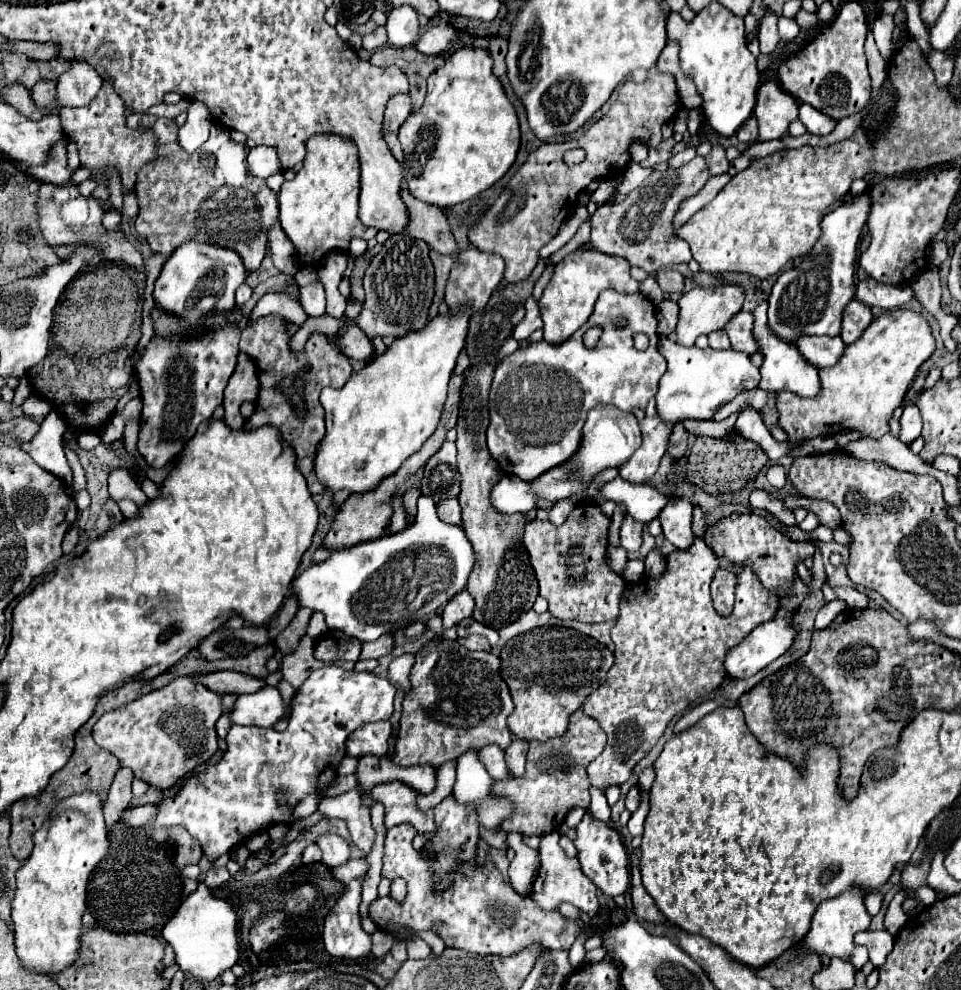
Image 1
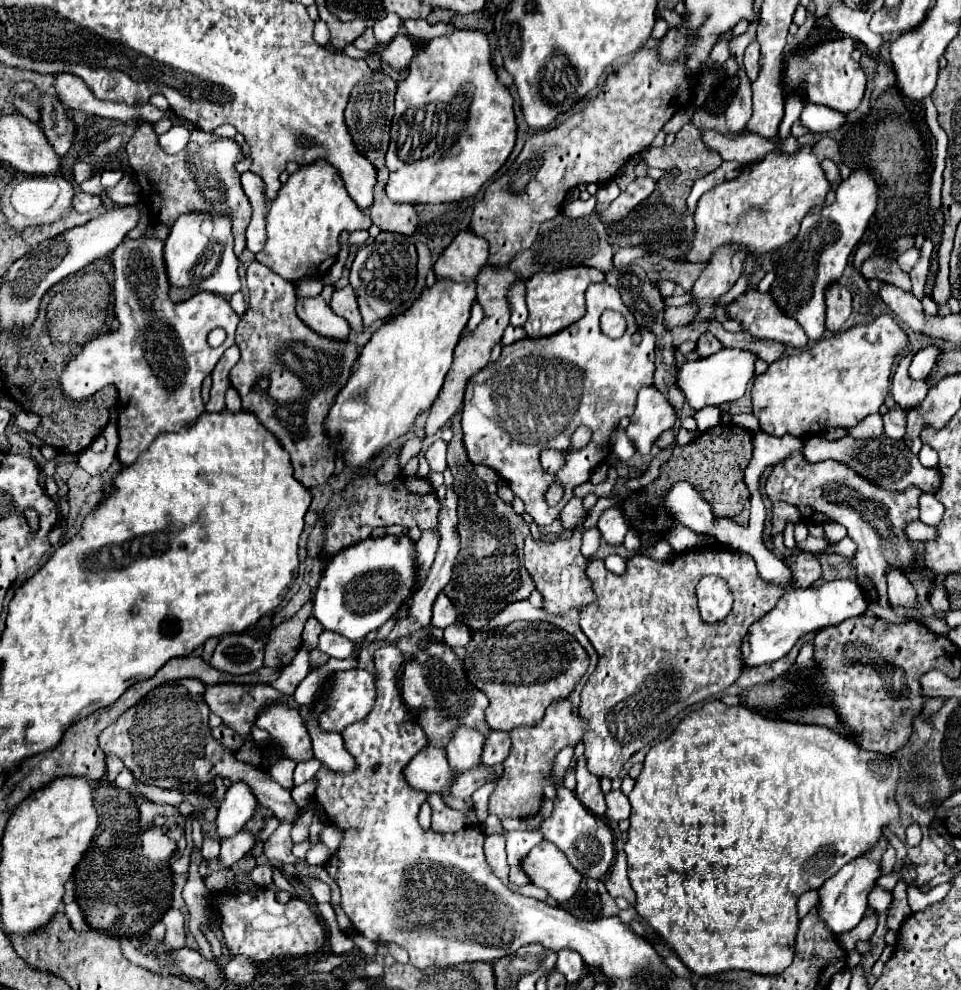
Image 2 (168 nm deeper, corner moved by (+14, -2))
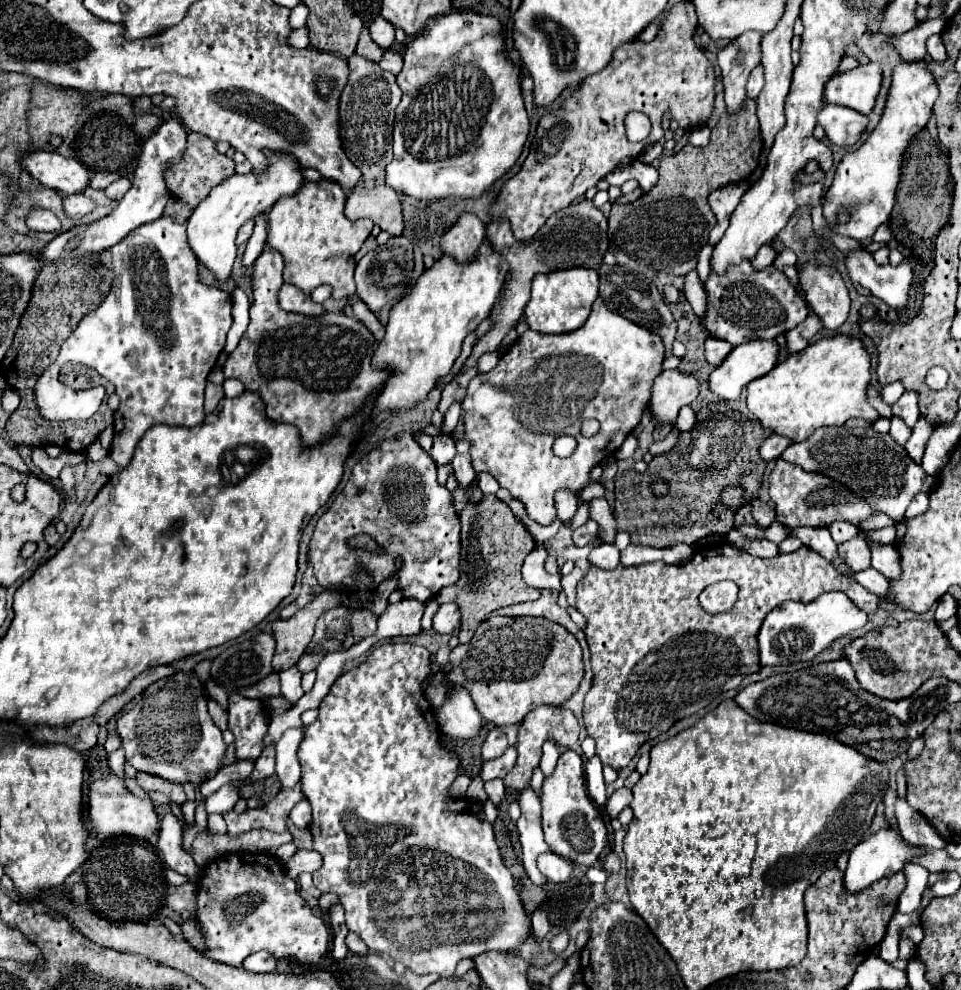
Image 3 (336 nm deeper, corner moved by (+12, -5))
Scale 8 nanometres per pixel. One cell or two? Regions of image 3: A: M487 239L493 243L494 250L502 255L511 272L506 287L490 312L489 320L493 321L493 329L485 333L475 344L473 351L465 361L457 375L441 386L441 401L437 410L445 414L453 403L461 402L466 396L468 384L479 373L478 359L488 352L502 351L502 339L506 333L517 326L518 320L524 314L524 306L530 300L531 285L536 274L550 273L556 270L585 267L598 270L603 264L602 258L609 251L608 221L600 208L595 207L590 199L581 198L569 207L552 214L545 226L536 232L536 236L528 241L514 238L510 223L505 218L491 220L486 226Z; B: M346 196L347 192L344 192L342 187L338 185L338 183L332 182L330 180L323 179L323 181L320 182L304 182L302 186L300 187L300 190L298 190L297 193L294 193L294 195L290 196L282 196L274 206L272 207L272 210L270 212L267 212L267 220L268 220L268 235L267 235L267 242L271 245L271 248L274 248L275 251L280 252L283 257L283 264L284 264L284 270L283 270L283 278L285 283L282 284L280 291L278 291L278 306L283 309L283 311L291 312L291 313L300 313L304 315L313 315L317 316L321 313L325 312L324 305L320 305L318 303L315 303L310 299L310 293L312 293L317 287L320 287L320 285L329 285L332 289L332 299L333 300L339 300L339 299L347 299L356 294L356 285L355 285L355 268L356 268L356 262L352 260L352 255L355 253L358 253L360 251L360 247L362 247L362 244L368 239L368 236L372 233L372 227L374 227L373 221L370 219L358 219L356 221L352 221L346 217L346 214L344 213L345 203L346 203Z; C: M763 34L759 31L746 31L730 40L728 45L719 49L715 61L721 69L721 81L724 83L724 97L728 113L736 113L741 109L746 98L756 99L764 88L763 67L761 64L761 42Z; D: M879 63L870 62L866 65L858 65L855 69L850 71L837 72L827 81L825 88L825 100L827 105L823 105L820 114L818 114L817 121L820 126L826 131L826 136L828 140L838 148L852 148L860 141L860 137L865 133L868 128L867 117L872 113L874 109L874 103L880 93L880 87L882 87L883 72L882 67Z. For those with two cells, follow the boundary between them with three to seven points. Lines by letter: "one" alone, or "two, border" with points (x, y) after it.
A: one
B: two, border (285, 282), (294, 284), (309, 296)
C: two, border (760, 64), (747, 76), (745, 82), (745, 95), (747, 97)
D: two, border (827, 104), (840, 104), (854, 108), (867, 115)

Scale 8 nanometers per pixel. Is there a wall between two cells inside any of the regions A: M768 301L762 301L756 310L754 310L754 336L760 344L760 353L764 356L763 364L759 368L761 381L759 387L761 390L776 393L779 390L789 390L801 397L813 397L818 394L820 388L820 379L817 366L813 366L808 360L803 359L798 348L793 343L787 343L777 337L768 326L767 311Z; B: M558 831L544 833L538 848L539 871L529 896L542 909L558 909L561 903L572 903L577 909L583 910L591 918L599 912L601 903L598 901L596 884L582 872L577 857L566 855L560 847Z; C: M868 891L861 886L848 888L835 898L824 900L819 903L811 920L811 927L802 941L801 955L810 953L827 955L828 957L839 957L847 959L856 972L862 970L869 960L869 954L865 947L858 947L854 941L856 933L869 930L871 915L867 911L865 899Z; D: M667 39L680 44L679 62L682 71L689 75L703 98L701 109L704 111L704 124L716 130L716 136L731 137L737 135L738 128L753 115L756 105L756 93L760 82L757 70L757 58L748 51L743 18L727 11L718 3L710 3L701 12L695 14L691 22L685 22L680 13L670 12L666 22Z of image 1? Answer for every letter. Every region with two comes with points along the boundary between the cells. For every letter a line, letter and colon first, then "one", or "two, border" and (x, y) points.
A: one
B: one
C: one
D: one

